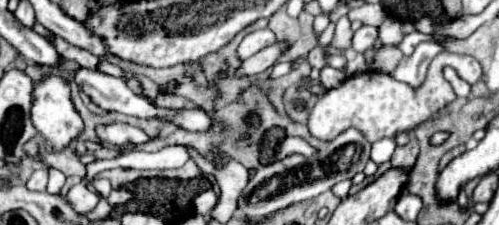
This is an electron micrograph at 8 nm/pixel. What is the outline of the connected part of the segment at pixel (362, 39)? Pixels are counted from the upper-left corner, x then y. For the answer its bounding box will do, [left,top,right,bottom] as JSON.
[352,25,378,53]

